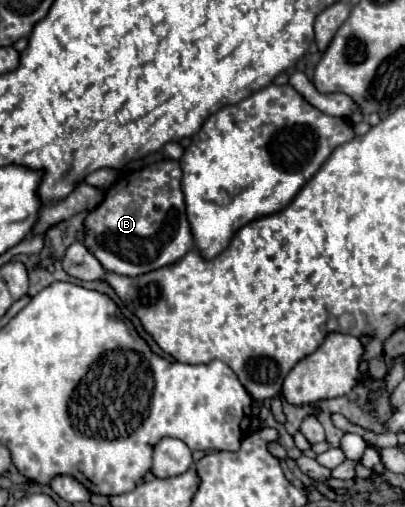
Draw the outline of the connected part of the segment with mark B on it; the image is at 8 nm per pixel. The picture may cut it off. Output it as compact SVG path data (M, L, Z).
M160 160L156 164L144 166L142 170L128 172L106 192L104 202L88 214L84 222L86 224L84 244L108 272L116 272L122 276L140 276L144 272L152 272L156 268L174 264L194 248L194 238L186 220L180 178L182 170L176 160Z

